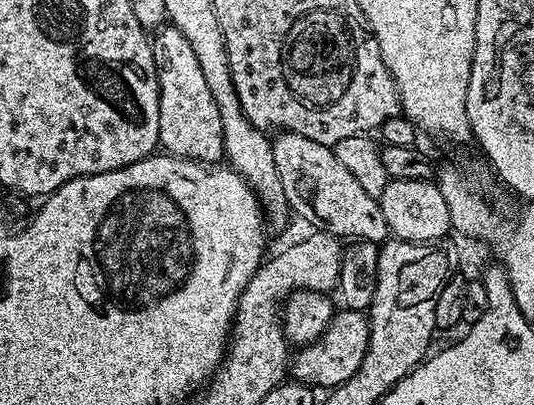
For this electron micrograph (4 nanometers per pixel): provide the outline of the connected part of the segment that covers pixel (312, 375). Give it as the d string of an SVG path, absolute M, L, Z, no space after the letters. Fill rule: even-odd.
M338 309L333 315L331 324L323 332L323 336L319 336L317 342L300 347L292 355L292 377L310 388L341 386L347 380L351 380L351 376L355 376L355 372L359 372L359 368L363 364L363 356L367 356L368 343L368 317L359 310Z

